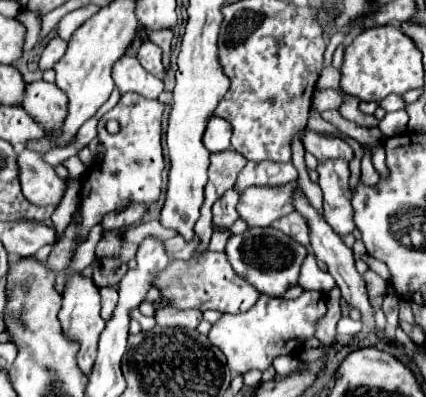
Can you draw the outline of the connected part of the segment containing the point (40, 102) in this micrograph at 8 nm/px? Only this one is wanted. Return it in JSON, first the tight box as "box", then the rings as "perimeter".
{"box":[22,80,68,134],"perimeter":[[[44,80],[26,86],[22,108],[50,134],[60,134],[64,114],[68,114],[68,96]]]}

